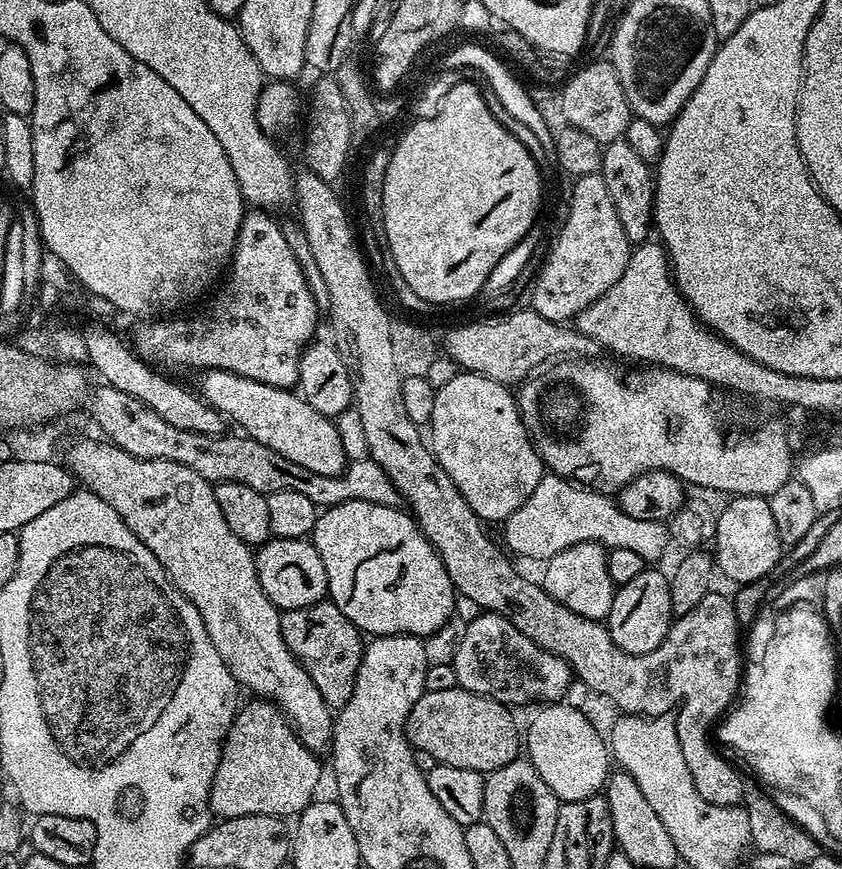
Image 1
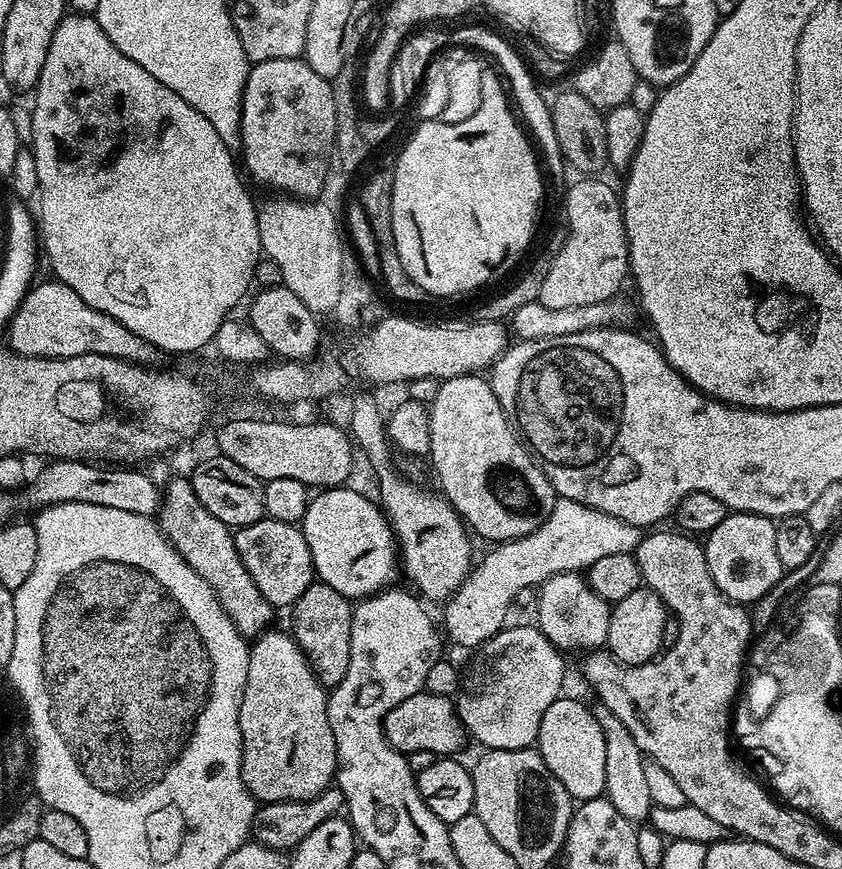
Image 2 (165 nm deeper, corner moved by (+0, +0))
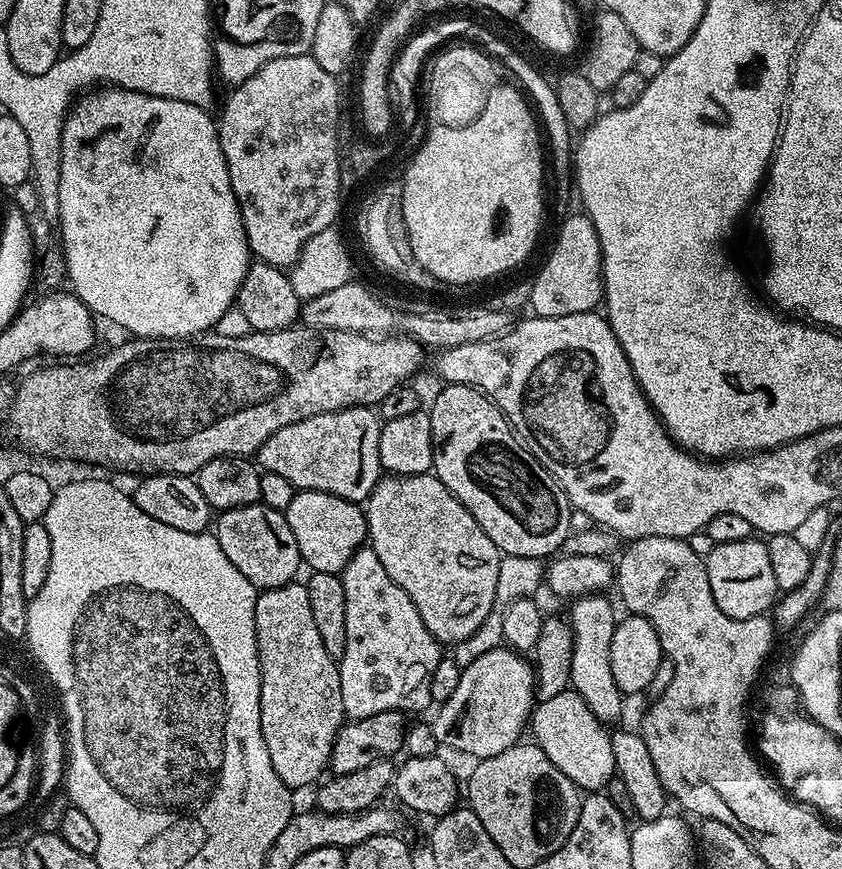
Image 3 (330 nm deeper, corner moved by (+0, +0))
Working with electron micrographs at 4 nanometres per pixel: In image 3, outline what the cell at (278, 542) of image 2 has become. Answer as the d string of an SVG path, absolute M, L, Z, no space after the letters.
M259 503L231 508L220 512L217 517L214 534L218 538L218 546L222 546L222 554L238 566L241 574L250 578L256 589L286 586L297 579L296 571L302 568L300 551L294 530L290 530L290 522L286 522L283 512Z

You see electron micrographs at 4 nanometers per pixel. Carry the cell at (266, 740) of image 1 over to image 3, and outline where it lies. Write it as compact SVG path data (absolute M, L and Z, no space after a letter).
M293 582L263 589L256 598L254 626L260 651L260 721L262 738L270 754L270 766L274 766L274 774L282 778L287 788L299 790L307 784L315 785L325 775L334 738L345 724L346 717L342 706L340 665L333 656L326 654L326 645L318 634L318 625L314 623L314 613L310 610L307 583Z

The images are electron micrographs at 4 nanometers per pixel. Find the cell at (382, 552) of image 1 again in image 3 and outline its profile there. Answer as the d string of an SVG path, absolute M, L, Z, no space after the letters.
M297 491L290 506L283 512L294 538L298 542L301 561L309 564L312 572L343 572L352 555L365 547L368 538L368 523L364 508L357 501L338 498L325 492Z

